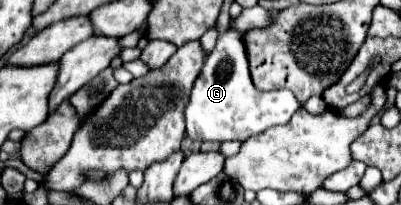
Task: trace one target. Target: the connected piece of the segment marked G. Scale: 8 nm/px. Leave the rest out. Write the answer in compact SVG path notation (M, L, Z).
M230 26L224 34L218 36L216 48L208 54L206 64L192 88L190 104L186 108L186 132L192 140L200 142L244 142L252 134L260 134L272 126L286 124L300 106L302 104L290 90L260 92L252 84L244 34Z

